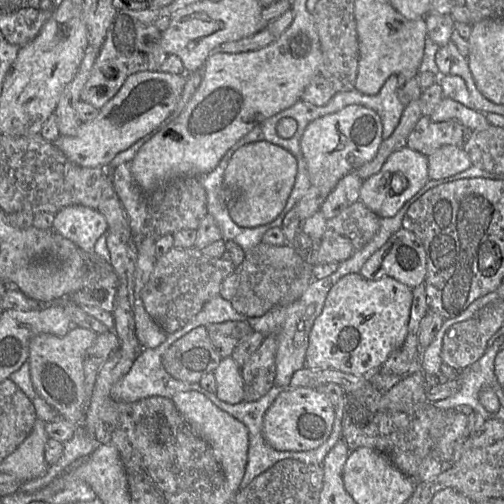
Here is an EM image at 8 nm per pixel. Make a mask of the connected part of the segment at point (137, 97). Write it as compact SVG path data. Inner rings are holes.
M140 71L130 75L118 93L91 121L81 122L75 136L63 136L53 143L65 157L81 167L109 164L114 157L152 132L176 108L186 83L186 75L159 71Z

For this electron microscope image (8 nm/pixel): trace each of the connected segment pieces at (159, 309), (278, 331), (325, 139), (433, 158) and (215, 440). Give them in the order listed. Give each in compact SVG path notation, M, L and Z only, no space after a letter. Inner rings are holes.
M172 247L156 259L150 278L141 292L146 312L166 334L184 327L210 299L220 294L223 281L237 271L234 264L224 258L204 256L197 248Z
M297 299L286 306L279 306L277 304L264 315L249 317L247 319L254 331L261 332L264 336L273 335L275 337L277 341L277 351L275 356L276 374L274 385L283 389L289 387L293 374L305 367L305 355L311 329L306 331L306 336L303 330L298 330L298 320L303 308L302 301Z
M348 105L335 113L313 120L305 128L300 140L311 185L322 192L331 192L342 177L371 161L382 141L379 115L361 105Z
M444 145L427 156L429 180L438 180L463 172L472 166L463 147Z
M195 390L179 392L172 397L172 401L192 431L210 445L228 487L233 493L238 493L247 464L248 430L246 426L219 409L204 394Z

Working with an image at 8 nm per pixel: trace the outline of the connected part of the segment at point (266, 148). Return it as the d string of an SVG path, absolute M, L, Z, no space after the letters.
M265 140L238 149L229 161L223 180L231 219L243 228L255 228L275 220L293 189L297 165L296 158L288 150Z

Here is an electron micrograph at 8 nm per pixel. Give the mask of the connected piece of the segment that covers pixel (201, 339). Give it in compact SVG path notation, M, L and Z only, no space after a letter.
M199 326L167 349L162 356L162 364L173 378L199 383L205 374L214 372L221 359L211 343L206 326Z

